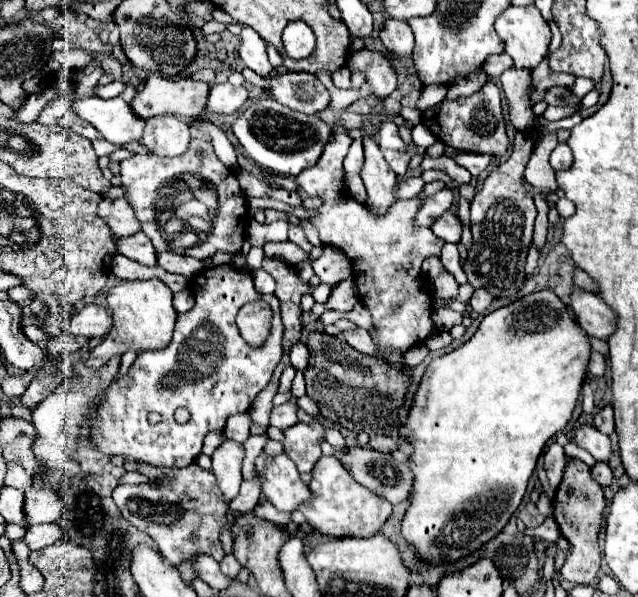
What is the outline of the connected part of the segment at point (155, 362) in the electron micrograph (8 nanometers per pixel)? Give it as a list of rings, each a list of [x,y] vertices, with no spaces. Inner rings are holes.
[[[229,264],[201,270],[191,280],[191,292],[195,294],[195,306],[189,312],[177,316],[175,334],[173,334],[171,344],[163,350],[139,354],[133,366],[129,368],[127,376],[121,382],[111,384],[111,388],[107,390],[97,422],[93,426],[93,442],[103,454],[135,458],[151,466],[187,468],[201,454],[205,434],[211,430],[223,430],[229,416],[247,412],[255,396],[269,384],[271,374],[283,356],[283,350],[281,350],[283,322],[281,322],[281,312],[279,312],[279,300],[275,296],[259,294],[253,286],[253,276],[249,270],[233,268]],[[251,300],[265,300],[273,310],[271,336],[261,348],[251,348],[241,338],[235,326],[235,316],[239,308]],[[177,408],[185,408],[189,412],[189,422],[185,424],[175,422]],[[151,412],[157,412],[161,416],[157,424],[149,422]]]

